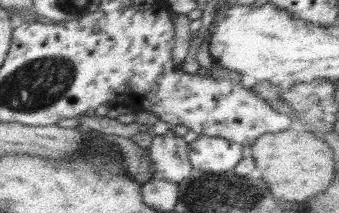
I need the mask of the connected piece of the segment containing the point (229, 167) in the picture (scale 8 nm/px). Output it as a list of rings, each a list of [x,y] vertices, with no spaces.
[[[199,136],[189,144],[189,161],[195,169],[205,172],[232,171],[244,156],[244,146],[221,137]]]

